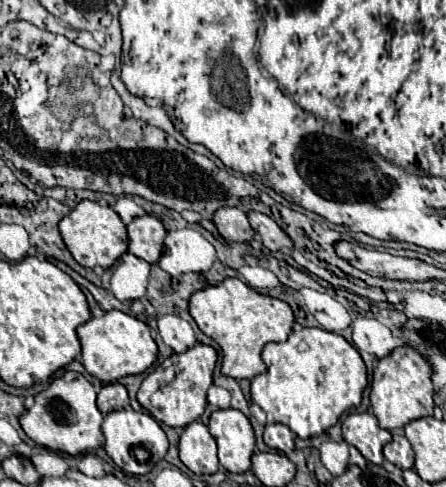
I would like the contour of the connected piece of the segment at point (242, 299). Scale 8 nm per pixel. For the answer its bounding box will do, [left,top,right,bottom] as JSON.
[189,278,295,380]

